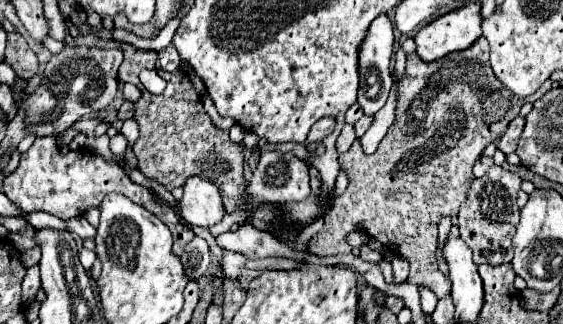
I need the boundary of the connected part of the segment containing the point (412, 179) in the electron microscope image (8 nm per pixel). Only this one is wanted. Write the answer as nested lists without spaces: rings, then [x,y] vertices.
[[[477,39],[469,49],[449,53],[437,61],[425,63],[417,53],[407,55],[405,75],[399,83],[399,99],[397,99],[397,117],[395,123],[389,127],[389,133],[379,143],[379,149],[373,155],[365,155],[359,143],[359,137],[369,129],[373,117],[361,117],[353,127],[357,133],[357,143],[343,155],[339,155],[339,163],[349,175],[349,187],[343,195],[335,197],[333,209],[323,217],[323,229],[311,239],[307,253],[325,257],[325,255],[339,255],[351,253],[351,245],[345,243],[345,235],[361,227],[373,239],[377,239],[383,247],[389,247],[393,253],[405,257],[409,261],[411,273],[407,277],[409,283],[421,285],[431,289],[437,299],[447,297],[451,291],[451,283],[439,271],[435,259],[437,247],[437,221],[441,215],[455,217],[459,205],[465,201],[467,187],[473,179],[473,165],[481,157],[483,149],[497,141],[507,125],[519,115],[519,109],[527,103],[505,89],[499,79],[493,75],[489,65],[489,45],[485,39]]]

